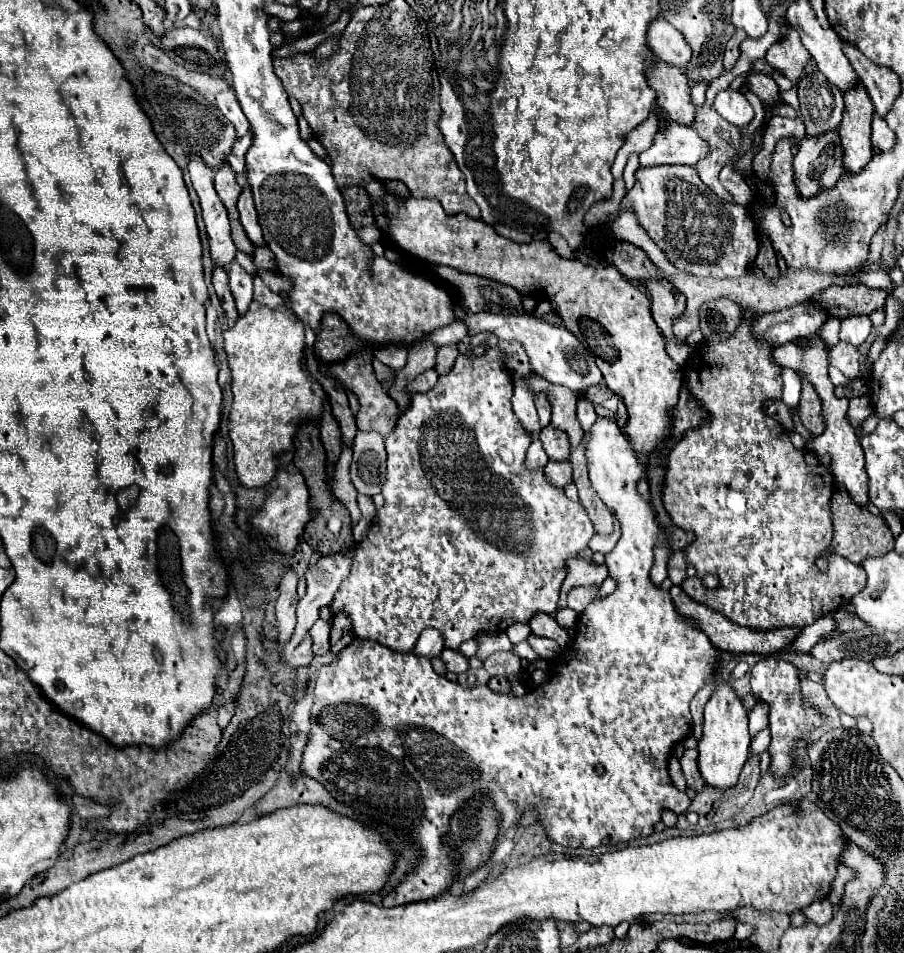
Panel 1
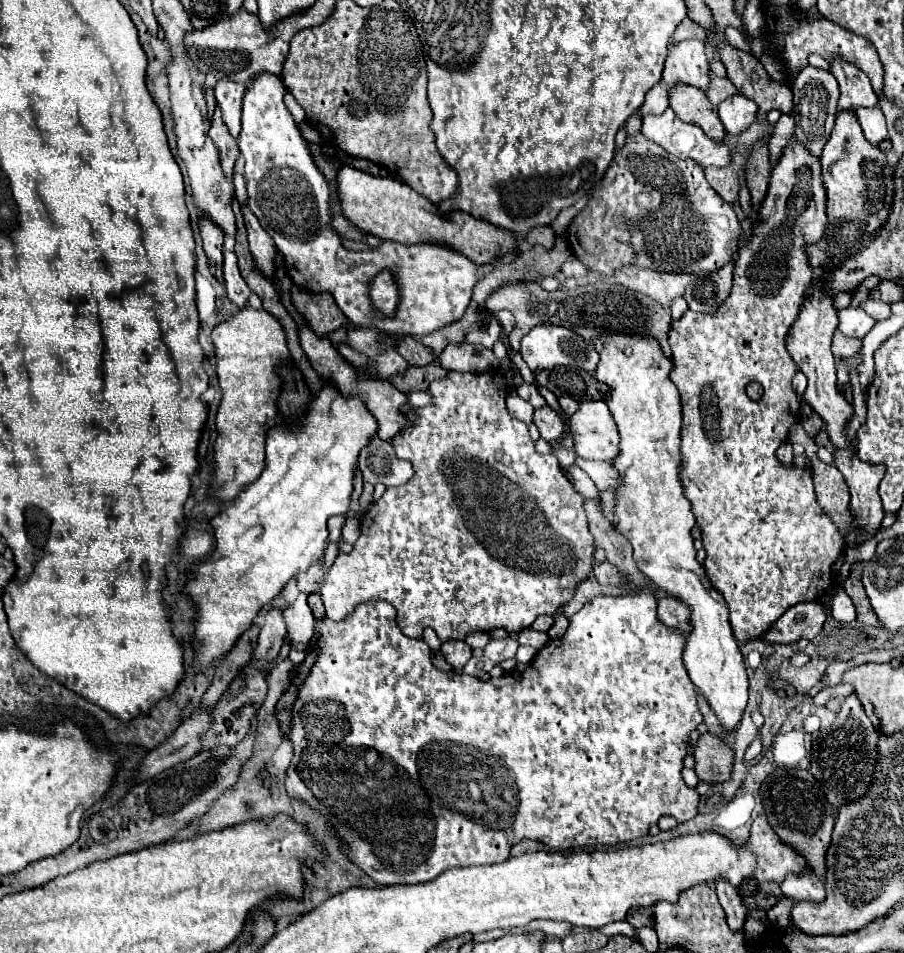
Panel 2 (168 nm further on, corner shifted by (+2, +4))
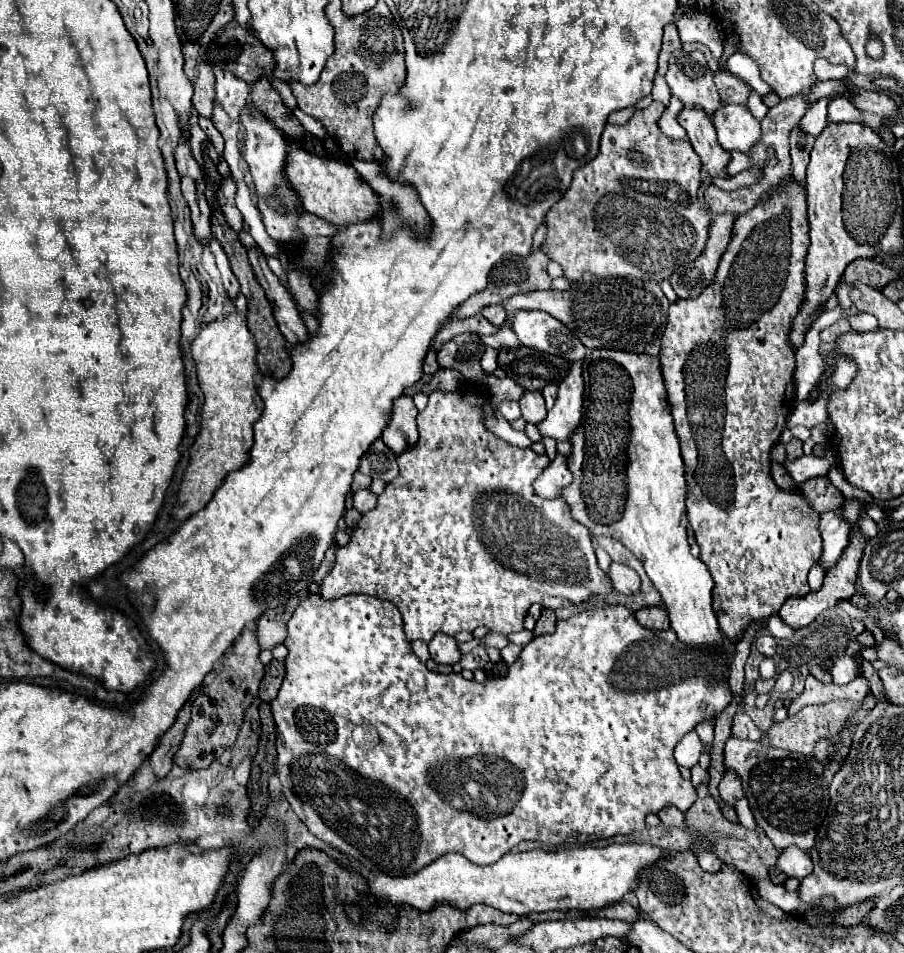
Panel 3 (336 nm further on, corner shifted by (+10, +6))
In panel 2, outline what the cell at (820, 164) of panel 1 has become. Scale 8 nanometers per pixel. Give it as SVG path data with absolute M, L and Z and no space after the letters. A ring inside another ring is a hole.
M791 140L787 144L787 148L783 150L783 156L779 158L779 164L773 168L771 172L771 180L769 180L769 188L767 194L761 202L759 208L759 216L753 222L751 228L751 236L747 238L745 244L739 246L739 256L735 262L735 272L733 272L733 288L727 296L727 300L721 304L721 308L715 314L701 314L701 312L693 312L687 310L679 320L671 322L671 330L669 330L669 346L673 350L671 362L673 362L673 370L671 370L671 380L677 386L679 394L681 394L681 408L683 408L683 430L681 430L681 480L683 480L683 488L685 488L685 496L689 498L691 506L693 506L693 514L697 518L697 524L701 528L701 536L703 536L703 546L707 550L707 558L703 562L709 580L713 582L713 586L723 594L727 606L729 606L729 618L731 618L731 626L733 626L733 634L739 642L749 642L755 640L759 636L763 636L771 624L793 604L799 602L811 602L817 600L825 590L837 588L831 564L841 556L841 550L845 548L845 540L839 532L839 528L831 522L831 518L823 512L823 508L817 504L815 500L815 489L813 478L811 478L811 470L809 468L785 468L775 452L781 444L787 442L787 434L789 428L799 420L799 408L801 408L801 396L795 394L791 382L793 376L797 374L797 364L795 360L789 356L787 348L785 348L785 338L787 332L791 328L791 324L795 322L795 318L799 316L801 304L803 304L803 296L805 292L811 288L809 284L813 284L813 268L809 264L809 256L807 256L807 246L817 244L827 228L827 216L825 216L825 188L821 186L821 164L817 156L811 156L809 150L799 144L797 140ZM749 382L759 382L763 388L763 396L753 402L745 388Z

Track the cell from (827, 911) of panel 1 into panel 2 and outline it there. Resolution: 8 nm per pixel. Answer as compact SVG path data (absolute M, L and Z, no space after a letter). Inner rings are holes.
M803 870L799 874L787 874L785 880L781 882L781 892L783 896L793 898L795 902L799 900L811 900L811 902L821 902L825 900L825 888L823 882L813 874L813 870Z

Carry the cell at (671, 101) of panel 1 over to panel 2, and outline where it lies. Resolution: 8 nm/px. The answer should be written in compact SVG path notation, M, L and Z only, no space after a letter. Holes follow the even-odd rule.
M677 86L677 90L669 92L669 104L681 120L699 126L713 142L723 142L723 122L715 114L715 108L705 92L693 90L689 86Z

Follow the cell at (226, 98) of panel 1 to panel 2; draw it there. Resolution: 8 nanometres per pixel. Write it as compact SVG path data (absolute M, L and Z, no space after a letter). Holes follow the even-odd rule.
M219 80L215 86L215 98L219 108L223 110L223 120L233 138L237 138L241 130L241 100L245 96L247 86L231 80Z

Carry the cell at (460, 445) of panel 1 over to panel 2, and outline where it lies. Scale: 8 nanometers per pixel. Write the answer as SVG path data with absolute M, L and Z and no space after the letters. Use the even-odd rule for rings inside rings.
M449 372L449 376L441 382L433 382L429 386L429 392L433 394L435 402L425 408L409 410L409 420L413 422L407 426L401 434L397 434L391 444L395 448L397 458L409 460L413 464L415 476L405 486L391 486L379 498L361 518L361 536L355 542L353 552L339 554L331 570L327 572L327 578L321 586L321 598L327 610L327 616L331 620L347 618L353 612L353 606L367 602L367 600L387 600L397 608L397 622L401 630L409 638L421 638L425 628L433 628L441 642L445 640L465 640L469 632L489 632L493 628L505 628L509 634L519 634L521 630L529 628L533 620L541 614L555 614L559 608L563 608L571 598L577 584L587 580L591 576L595 558L595 544L593 536L587 528L587 516L583 510L583 498L573 490L571 482L565 478L557 458L553 454L537 454L533 450L533 440L529 436L527 424L521 420L515 420L507 414L505 398L507 398L507 386L501 376L497 376L497 382L493 384L493 374L483 372Z

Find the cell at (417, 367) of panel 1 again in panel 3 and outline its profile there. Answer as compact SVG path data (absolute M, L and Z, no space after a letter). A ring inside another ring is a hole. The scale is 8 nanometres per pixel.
M537 248L535 252L531 252L527 258L521 256L505 256L489 274L489 284L485 290L469 296L463 304L459 304L459 308L451 314L449 320L465 320L471 316L481 314L481 308L489 306L489 304L501 304L505 298L515 296L515 294L523 294L523 292L531 292L531 290L549 290L551 288L551 276L547 274L547 264L549 264L549 256L543 252L543 248Z

